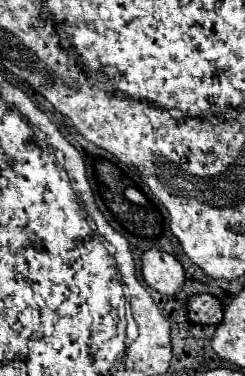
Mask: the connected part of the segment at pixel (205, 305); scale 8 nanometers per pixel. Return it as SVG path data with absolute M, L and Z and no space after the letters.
M194 294L186 300L190 320L198 324L218 324L224 316L220 302L212 294Z

